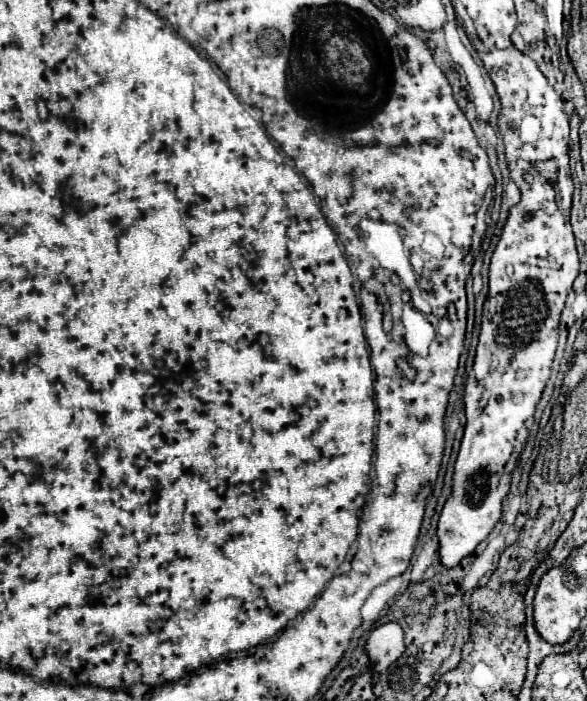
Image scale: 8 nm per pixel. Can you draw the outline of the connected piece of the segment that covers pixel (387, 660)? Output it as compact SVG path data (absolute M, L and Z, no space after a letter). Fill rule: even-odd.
M387 622L383 626L377 626L369 634L365 650L367 650L367 656L371 660L373 672L375 674L385 672L405 652L403 628L395 622Z

